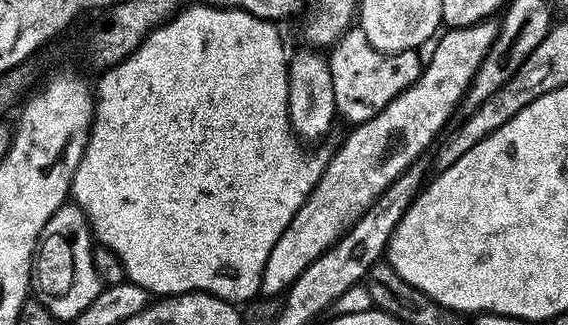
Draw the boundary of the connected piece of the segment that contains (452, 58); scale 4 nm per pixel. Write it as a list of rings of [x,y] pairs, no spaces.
[[[494,22],[477,24],[474,28],[456,28],[447,31],[445,33],[447,36],[443,35],[433,45],[434,57],[425,65],[425,72],[418,84],[396,97],[379,116],[353,129],[354,133],[343,142],[342,149],[334,158],[332,156],[329,159],[326,173],[322,175],[320,183],[314,187],[314,193],[298,211],[288,230],[284,230],[280,242],[276,242],[276,250],[272,250],[272,254],[268,257],[268,266],[264,266],[262,271],[263,297],[285,297],[297,279],[342,239],[344,230],[349,229],[363,212],[371,208],[375,200],[385,194],[414,163],[429,153],[426,151],[433,146],[434,139],[445,130],[446,123],[459,111],[462,99],[470,91],[476,74],[482,68],[482,63],[488,58],[492,46],[498,40],[499,31],[499,25]]]

